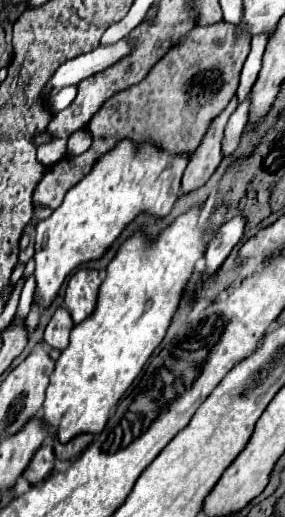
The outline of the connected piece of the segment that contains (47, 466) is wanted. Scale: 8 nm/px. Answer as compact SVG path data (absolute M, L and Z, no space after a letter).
M44 443L36 451L36 457L32 457L28 469L24 471L24 479L30 485L36 485L36 483L44 481L52 471L54 471L54 449L50 443Z

